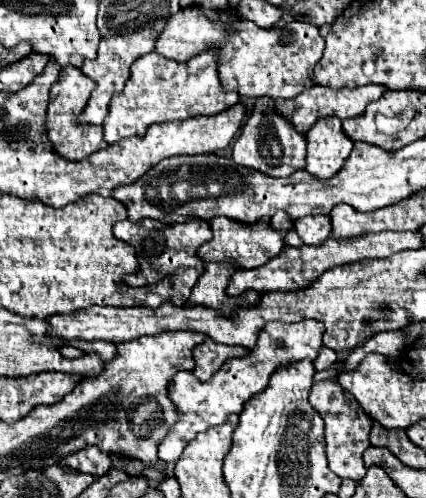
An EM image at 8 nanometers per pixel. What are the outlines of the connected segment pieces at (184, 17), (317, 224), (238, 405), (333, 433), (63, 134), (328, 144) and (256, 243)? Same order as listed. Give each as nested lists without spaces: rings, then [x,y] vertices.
[[[182,8],[168,20],[166,28],[162,30],[156,42],[156,52],[172,60],[186,62],[208,46],[220,48],[218,72],[226,90],[236,90],[240,96],[248,98],[270,96],[278,100],[294,98],[306,88],[314,86],[312,74],[316,60],[324,52],[324,38],[318,26],[310,22],[294,20],[284,28],[274,26],[266,30],[238,16],[232,26],[226,26],[222,22],[210,22],[198,8]]]
[[[306,216],[294,228],[304,244],[322,244],[330,236],[330,216]]]
[[[302,320],[296,324],[272,322],[266,324],[266,328],[262,328],[258,342],[248,356],[226,360],[210,380],[200,382],[198,378],[192,376],[192,372],[178,372],[178,376],[174,376],[170,384],[170,398],[178,406],[180,420],[170,428],[168,436],[160,442],[158,446],[160,460],[176,462],[184,446],[198,432],[204,432],[208,426],[224,424],[230,414],[240,414],[244,402],[268,386],[268,378],[276,368],[292,362],[300,362],[304,358],[316,360],[322,348],[322,332],[324,328],[316,320]]]
[[[324,380],[312,386],[310,392],[310,404],[316,408],[316,412],[322,416],[326,430],[326,456],[330,470],[336,472],[340,478],[350,478],[350,480],[362,480],[366,474],[366,466],[362,462],[362,452],[370,446],[368,442],[368,432],[372,426],[372,418],[360,408],[354,396],[346,392],[338,382],[334,380]]]
[[[70,64],[66,68],[62,68],[60,80],[50,90],[50,106],[48,106],[48,118],[46,118],[48,140],[52,142],[54,150],[68,160],[82,160],[108,146],[108,142],[102,136],[102,126],[74,124],[74,116],[78,116],[78,112],[82,112],[82,108],[86,108],[86,100],[90,98],[92,90],[94,90],[94,80],[90,80],[82,70],[70,66]]]
[[[324,116],[306,132],[306,170],[316,178],[332,178],[352,152],[352,140],[342,132],[340,124],[342,120],[336,116]]]
[[[216,216],[210,220],[210,228],[214,232],[214,238],[198,248],[198,256],[204,262],[234,262],[242,270],[258,268],[280,254],[284,242],[277,230],[270,226],[270,218],[264,217],[255,224],[238,224],[236,220],[226,220],[226,216]]]

